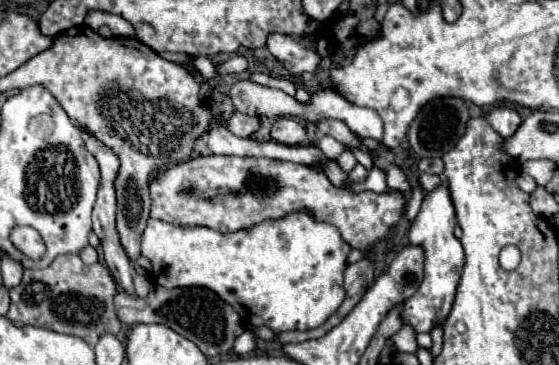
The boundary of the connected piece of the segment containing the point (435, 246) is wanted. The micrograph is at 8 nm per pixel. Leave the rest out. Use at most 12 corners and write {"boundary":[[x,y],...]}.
{"boundary":[[442,185],[424,197],[410,243],[424,281],[400,319],[430,333],[452,309],[464,267],[454,205]]}

